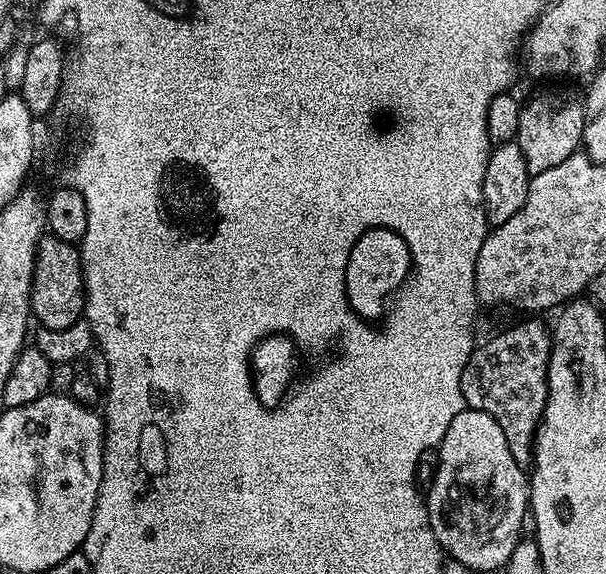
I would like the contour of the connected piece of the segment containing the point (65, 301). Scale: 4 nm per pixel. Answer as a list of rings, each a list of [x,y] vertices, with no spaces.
[[[44,235],[39,241],[39,246],[35,252],[35,274],[33,275],[33,283],[31,284],[31,311],[34,320],[39,320],[38,323],[45,329],[60,329],[61,327],[73,327],[73,323],[77,323],[84,316],[85,313],[85,294],[83,292],[83,262],[81,260],[81,253],[72,242],[62,241],[50,235]]]

